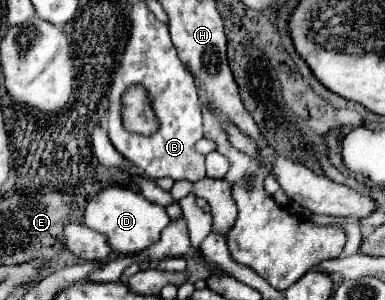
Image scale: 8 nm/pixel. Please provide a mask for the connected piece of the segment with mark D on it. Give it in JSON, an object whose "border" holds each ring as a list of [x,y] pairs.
{"border":[[[107,187],[97,193],[85,207],[83,221],[87,227],[103,233],[109,237],[109,245],[117,253],[139,253],[139,249],[147,249],[155,241],[159,241],[161,231],[171,223],[169,215],[163,207],[149,203],[141,193],[131,191],[127,187]]]}

